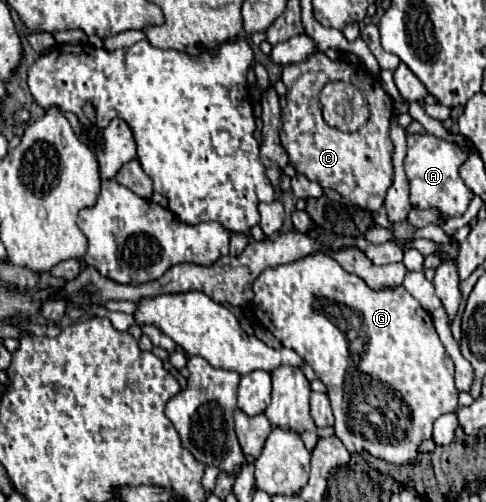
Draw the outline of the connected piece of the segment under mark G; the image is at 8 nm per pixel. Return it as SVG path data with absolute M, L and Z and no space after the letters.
M323 250L317 254L309 254L305 258L299 258L297 262L289 262L289 264L281 264L275 268L265 270L255 282L253 282L253 292L255 292L255 300L253 300L253 314L255 318L275 336L281 340L283 346L293 348L305 362L309 362L309 366L315 370L315 376L327 386L327 396L331 400L331 408L333 408L333 416L335 416L335 436L345 444L345 448L353 454L361 454L361 452L369 452L371 456L377 456L385 462L403 466L403 464L415 464L417 456L419 456L419 446L423 440L429 440L433 436L433 422L451 410L457 410L457 388L453 384L453 360L447 356L431 314L425 312L421 308L421 304L403 288L403 286L391 286L391 288L381 288L381 290L373 290L369 288L359 276L345 272L329 254L325 254Z

